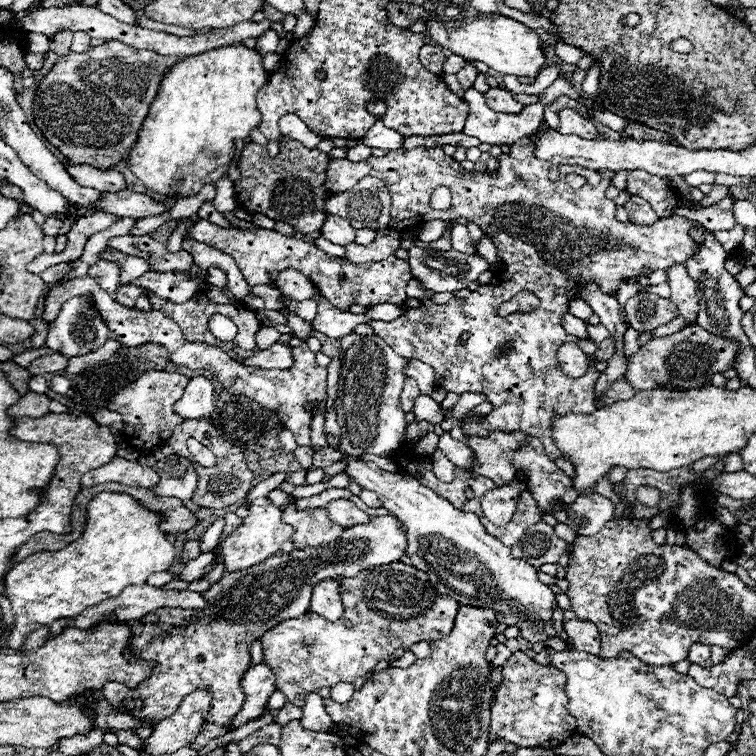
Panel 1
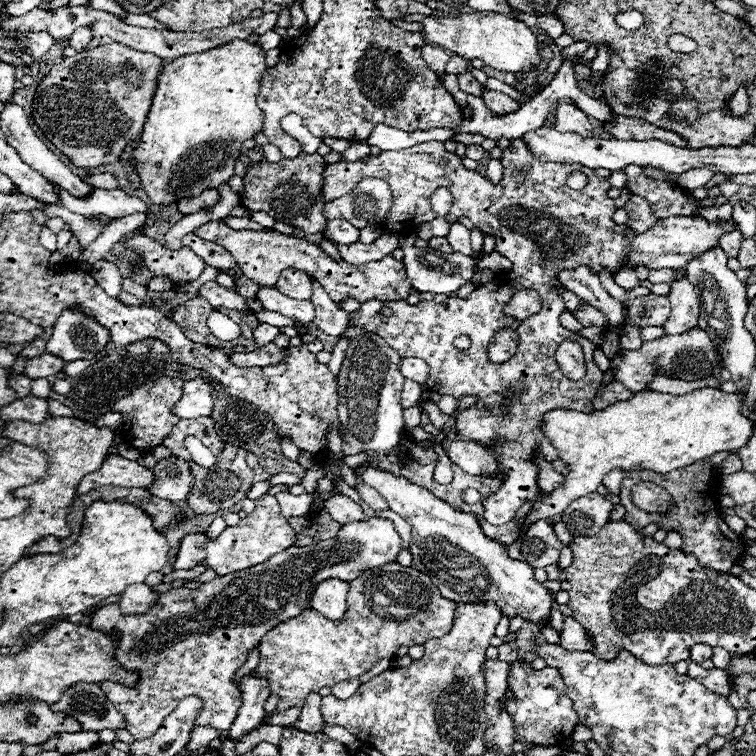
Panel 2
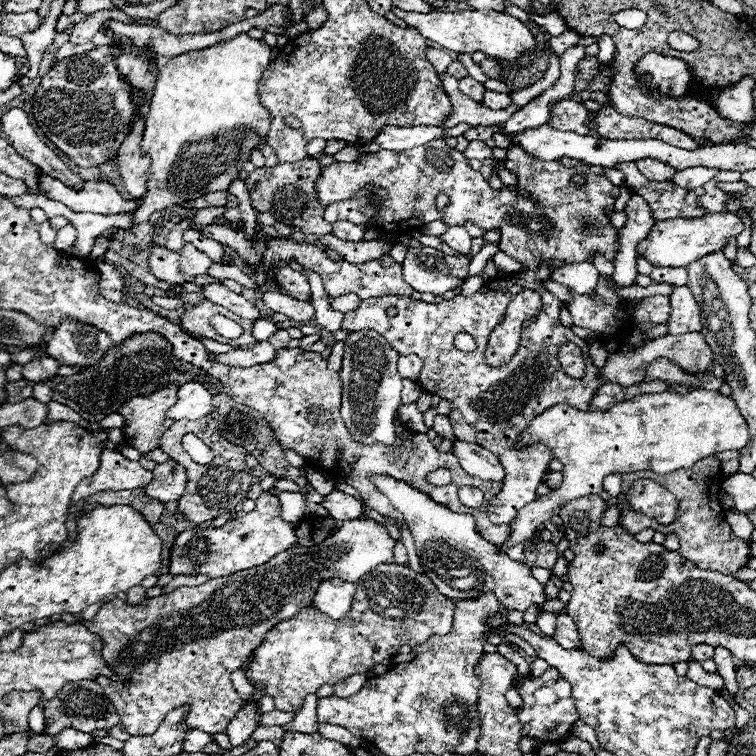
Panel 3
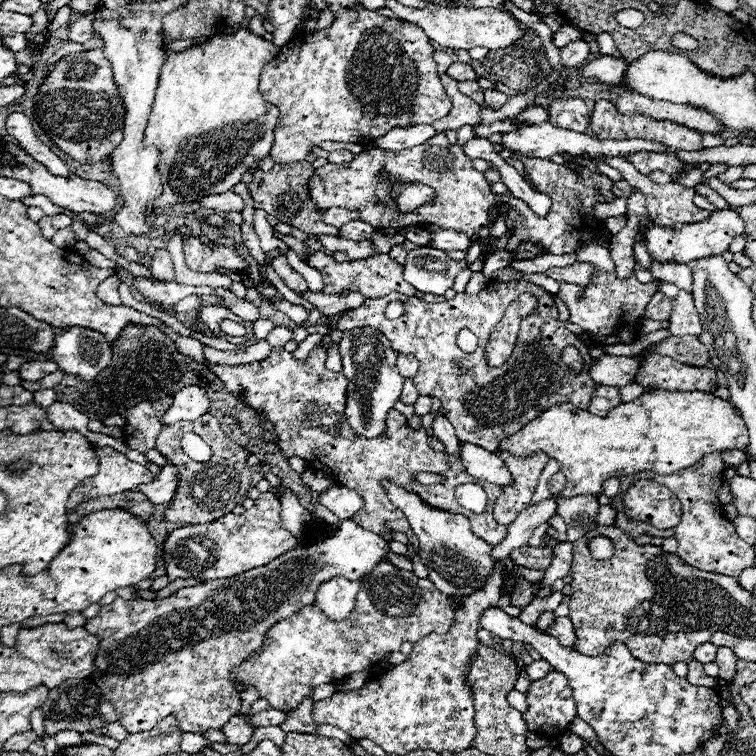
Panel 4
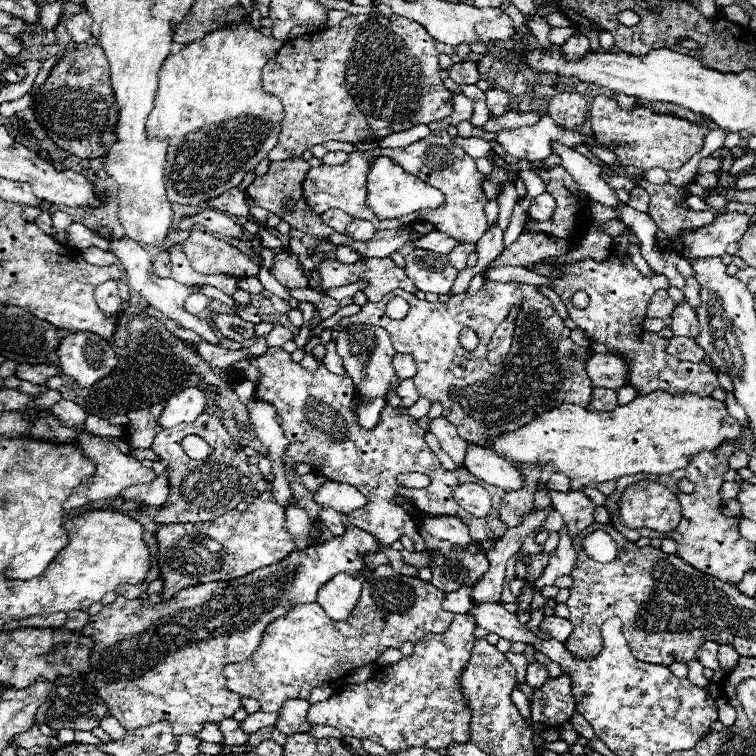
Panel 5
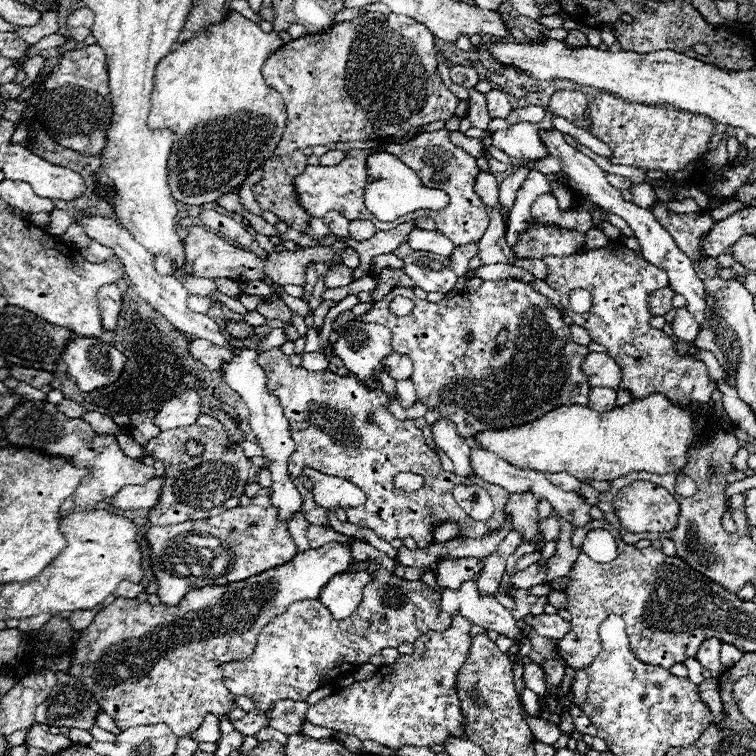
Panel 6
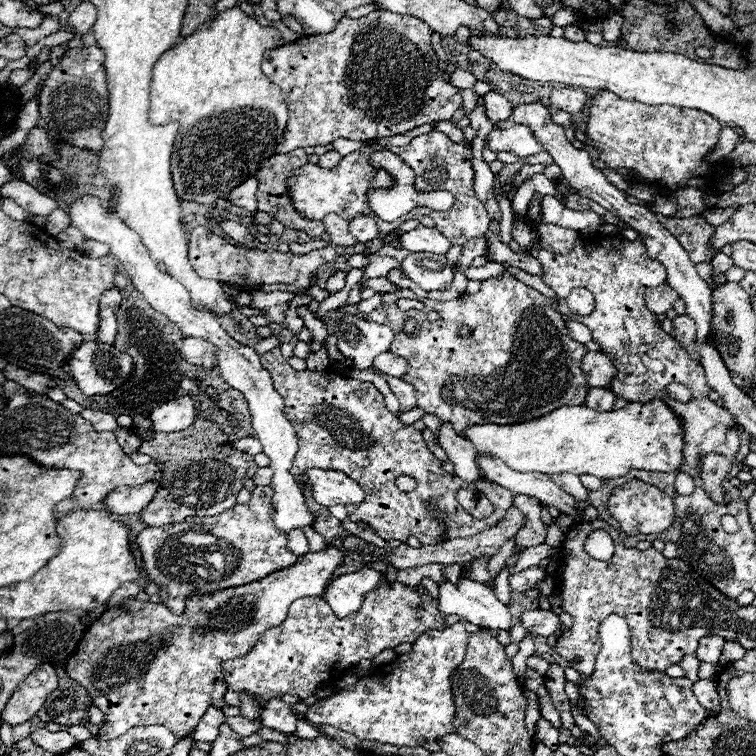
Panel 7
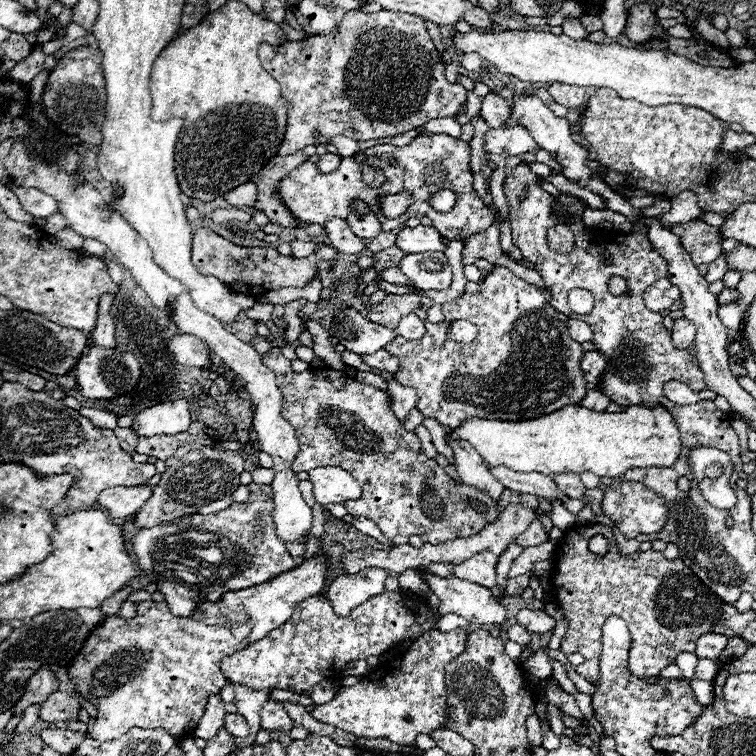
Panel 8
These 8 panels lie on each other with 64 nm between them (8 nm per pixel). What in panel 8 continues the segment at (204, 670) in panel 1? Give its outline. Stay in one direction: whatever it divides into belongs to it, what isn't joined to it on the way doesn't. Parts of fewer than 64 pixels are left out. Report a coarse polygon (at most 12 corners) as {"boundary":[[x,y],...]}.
{"boundary":[[316,554],[268,582],[106,616],[68,666],[96,740],[188,738],[220,662],[322,592]]}

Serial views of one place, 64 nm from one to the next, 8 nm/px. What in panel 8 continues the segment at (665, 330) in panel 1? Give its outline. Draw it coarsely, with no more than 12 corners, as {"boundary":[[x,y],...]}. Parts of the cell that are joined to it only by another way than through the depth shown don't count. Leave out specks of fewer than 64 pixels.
{"boundary":[[688,318],[674,320],[672,342],[688,348],[696,328]]}

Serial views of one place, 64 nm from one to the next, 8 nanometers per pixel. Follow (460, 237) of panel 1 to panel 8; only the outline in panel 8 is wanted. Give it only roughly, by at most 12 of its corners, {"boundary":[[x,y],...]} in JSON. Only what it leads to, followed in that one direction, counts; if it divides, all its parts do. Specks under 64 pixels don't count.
{"boundary":[[432,226],[404,228],[396,246],[406,254],[444,252]]}

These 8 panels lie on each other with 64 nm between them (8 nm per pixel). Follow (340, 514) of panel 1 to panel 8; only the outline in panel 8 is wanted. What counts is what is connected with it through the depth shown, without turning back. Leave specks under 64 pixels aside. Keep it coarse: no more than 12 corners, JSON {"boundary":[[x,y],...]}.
{"boundary":[[338,466],[308,472],[322,506],[358,500],[362,488]]}

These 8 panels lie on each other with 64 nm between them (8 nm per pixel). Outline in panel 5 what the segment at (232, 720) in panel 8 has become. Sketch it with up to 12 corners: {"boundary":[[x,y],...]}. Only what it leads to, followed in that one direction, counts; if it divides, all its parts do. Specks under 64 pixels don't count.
{"boundary":[[278,712],[248,714],[242,728],[252,734],[278,722]]}

